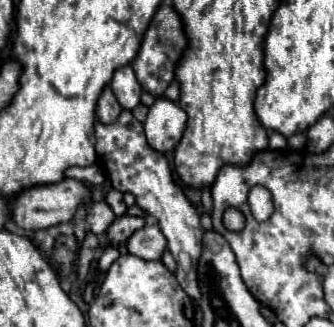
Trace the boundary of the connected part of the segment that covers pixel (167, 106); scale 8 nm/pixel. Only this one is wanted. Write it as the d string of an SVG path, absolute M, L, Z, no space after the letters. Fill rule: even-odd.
M157 98L155 104L149 108L147 120L145 120L145 134L151 148L159 152L171 152L185 130L187 114L181 110L181 106L169 98Z

